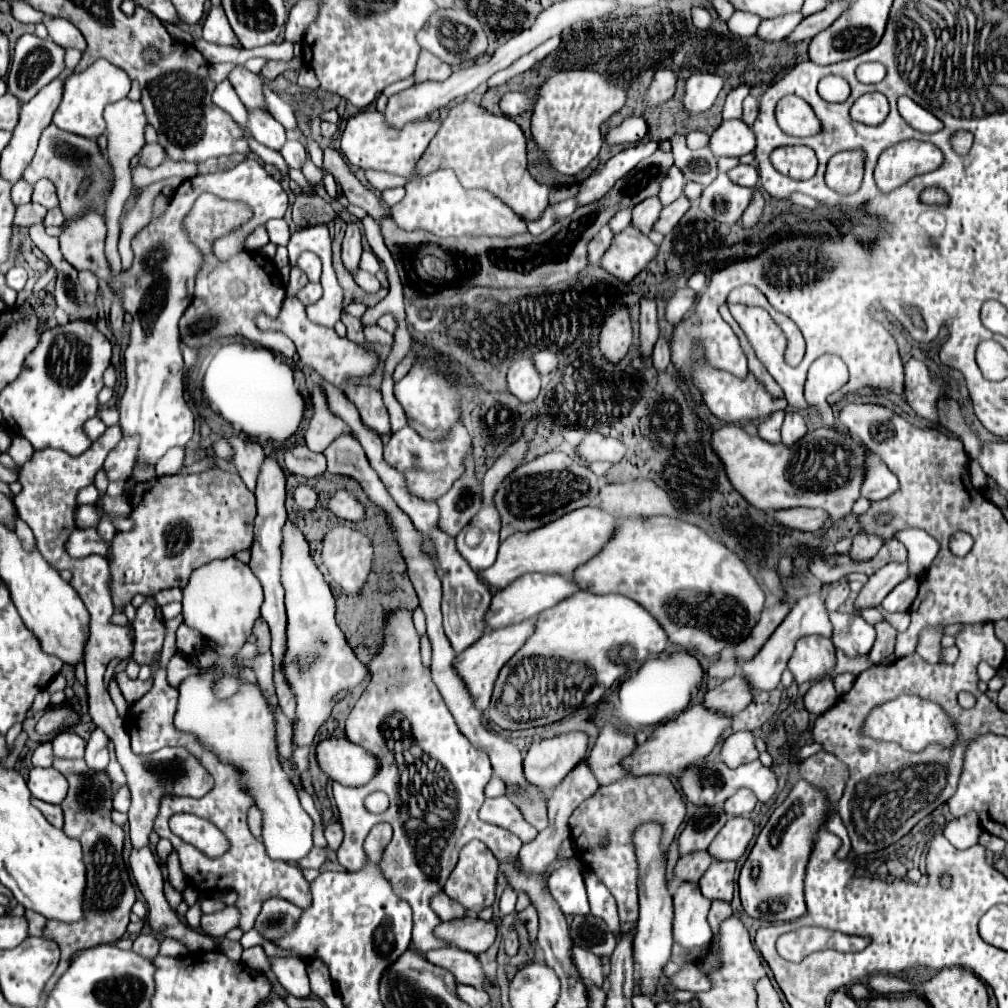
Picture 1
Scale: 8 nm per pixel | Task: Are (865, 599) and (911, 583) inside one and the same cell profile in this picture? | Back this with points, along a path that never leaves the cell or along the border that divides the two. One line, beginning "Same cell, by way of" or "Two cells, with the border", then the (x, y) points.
Two cells, with the border (881, 606), (885, 596), (897, 584), (904, 582), (910, 576)

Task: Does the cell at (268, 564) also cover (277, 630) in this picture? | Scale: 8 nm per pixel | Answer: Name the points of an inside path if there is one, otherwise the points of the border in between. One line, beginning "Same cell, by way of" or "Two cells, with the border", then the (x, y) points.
Same cell, by way of (274, 617)

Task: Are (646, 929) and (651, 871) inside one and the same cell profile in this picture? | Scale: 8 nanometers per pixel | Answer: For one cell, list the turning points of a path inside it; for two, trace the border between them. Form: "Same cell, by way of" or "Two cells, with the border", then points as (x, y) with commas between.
Same cell, by way of (647, 921)

